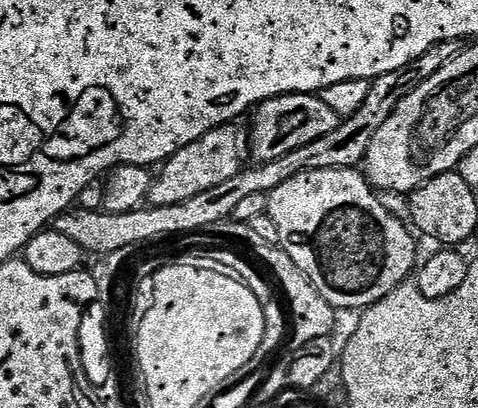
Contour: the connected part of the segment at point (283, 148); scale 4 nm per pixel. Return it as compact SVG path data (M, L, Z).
M287 93L262 101L255 106L251 117L250 157L256 163L280 159L282 155L288 155L298 147L314 143L314 139L330 135L330 131L334 131L338 124L336 113L330 111L330 107L326 107L326 103L322 103L322 99L314 93Z

